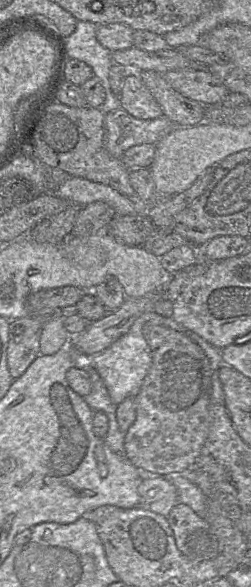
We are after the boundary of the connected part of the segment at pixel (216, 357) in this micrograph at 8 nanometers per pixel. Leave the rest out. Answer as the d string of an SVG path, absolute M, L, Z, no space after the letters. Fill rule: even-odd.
M153 310L142 314L135 320L130 329L108 348L92 357L82 357L84 358L89 370L92 386L90 393L83 398L93 411L102 411L107 415L108 430L104 437L105 444L114 453L122 457L125 457L124 433L120 430L116 419L116 408L125 398L135 397L139 393L142 383L151 367L152 355L143 334L145 324L157 324L181 332L188 336L203 350L210 362L212 370L214 371L212 376L210 403L224 405L224 392L221 381L217 375L217 370L224 366L222 349L213 346L199 335L187 330L172 317L163 317Z

